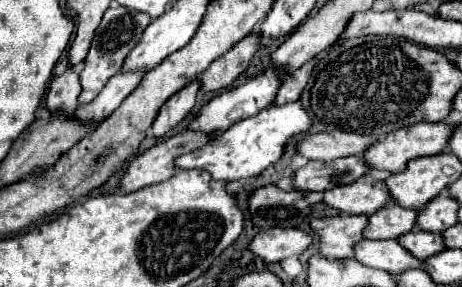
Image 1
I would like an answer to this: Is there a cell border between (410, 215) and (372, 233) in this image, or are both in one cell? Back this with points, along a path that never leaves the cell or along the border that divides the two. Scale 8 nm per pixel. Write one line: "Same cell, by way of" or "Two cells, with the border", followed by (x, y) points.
Same cell, by way of (393, 230)

